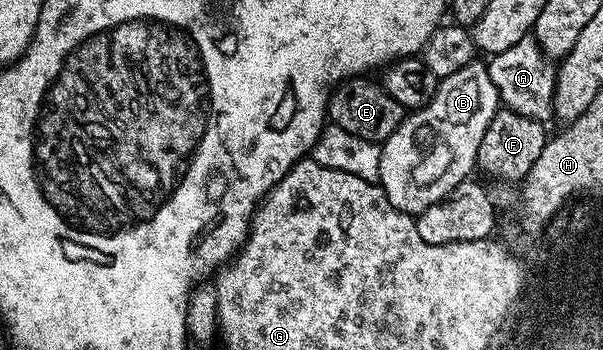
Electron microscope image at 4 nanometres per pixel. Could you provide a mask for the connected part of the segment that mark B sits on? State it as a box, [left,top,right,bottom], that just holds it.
[379,59,499,215]

